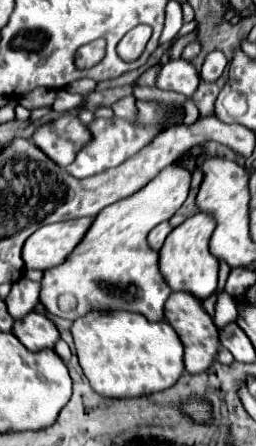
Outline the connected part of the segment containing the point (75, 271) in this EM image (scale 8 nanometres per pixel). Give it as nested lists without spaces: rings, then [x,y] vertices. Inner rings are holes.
[[[183,161],[165,167],[139,193],[111,203],[93,219],[93,227],[77,245],[77,251],[65,259],[65,269],[49,269],[49,313],[75,321],[95,309],[125,309],[145,315],[149,321],[163,321],[163,307],[171,295],[169,285],[159,273],[159,253],[149,247],[147,233],[173,217],[183,205],[191,185],[191,171]],[[65,283],[65,293],[63,293]]]

